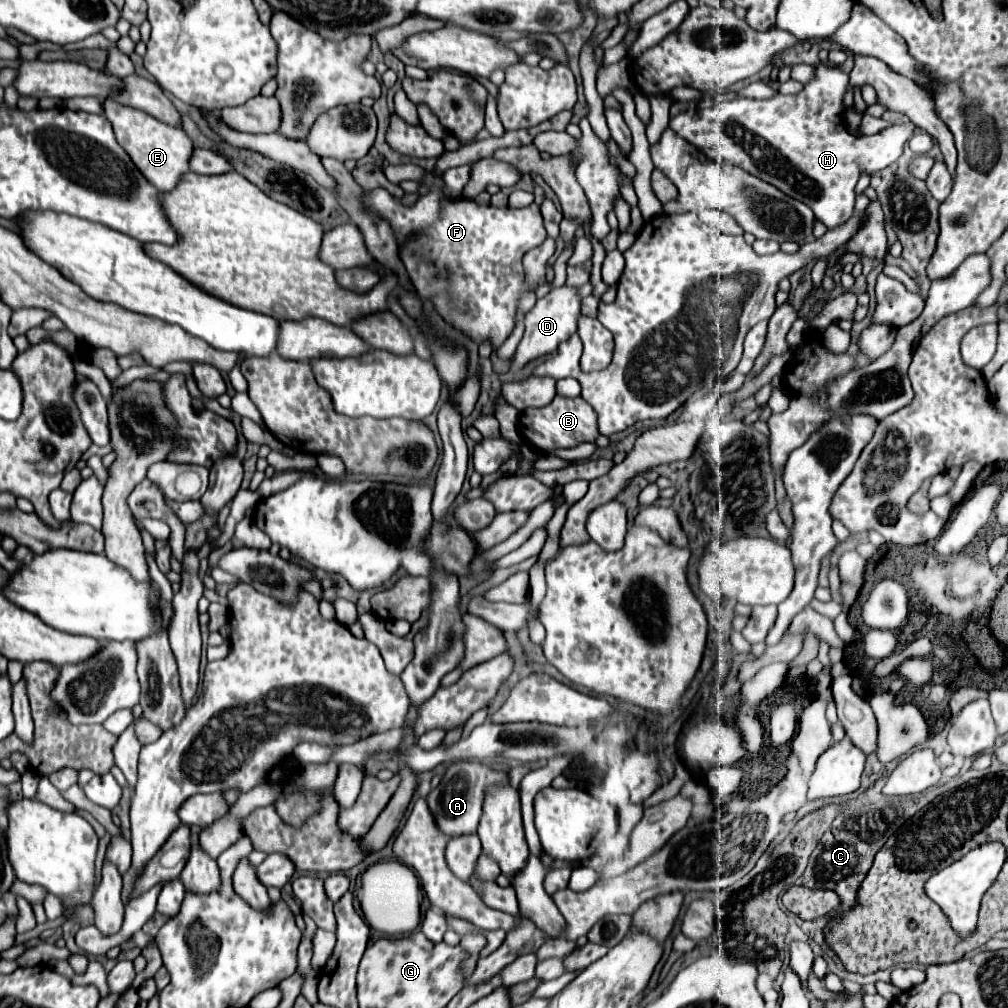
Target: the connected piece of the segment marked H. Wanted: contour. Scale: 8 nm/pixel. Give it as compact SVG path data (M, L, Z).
M821 63L815 79L799 95L777 95L773 99L739 97L713 107L685 109L669 121L683 139L699 147L715 161L731 161L751 175L775 185L789 197L809 205L829 229L853 215L855 185L863 171L869 175L885 169L903 153L905 141L913 135L911 121L889 125L869 137L855 137L843 123L843 93L849 75Z

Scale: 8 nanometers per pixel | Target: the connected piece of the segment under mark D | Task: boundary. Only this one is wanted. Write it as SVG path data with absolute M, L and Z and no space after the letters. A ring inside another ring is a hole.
M563 285L559 289L551 291L551 305L545 305L545 297L537 299L535 307L525 315L525 333L521 343L517 345L517 351L511 361L511 371L521 371L529 361L555 353L557 347L567 341L573 333L577 333L577 321L581 315L581 295L579 287Z

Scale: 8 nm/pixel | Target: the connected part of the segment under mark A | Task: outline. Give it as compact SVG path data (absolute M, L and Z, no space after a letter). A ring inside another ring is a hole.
M471 761L451 763L451 767L447 769L441 783L427 795L427 805L429 805L429 811L435 819L437 829L447 837L477 833L479 819L481 819L483 785L487 785L487 781L495 781L495 777L507 777L507 773L491 771L483 763L471 763Z

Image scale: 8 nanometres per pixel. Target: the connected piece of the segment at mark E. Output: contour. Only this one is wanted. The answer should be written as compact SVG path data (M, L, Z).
M103 101L103 109L105 109L105 117L111 121L111 125L115 129L115 137L117 137L119 145L123 145L123 149L127 149L127 153L135 161L137 169L159 191L175 189L181 175L189 173L189 161L191 161L191 155L195 149L189 133L181 127L161 123L143 111L137 111L137 109L125 107L125 105L115 105L115 101Z

